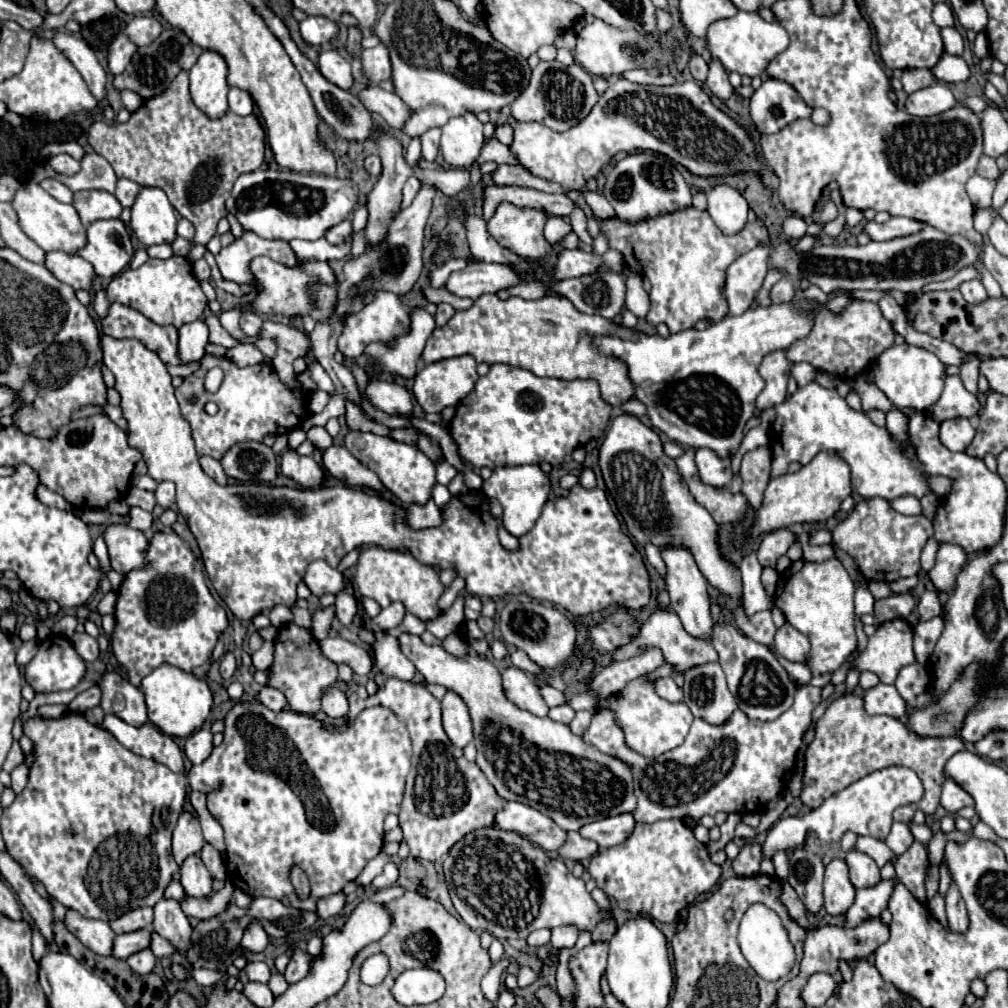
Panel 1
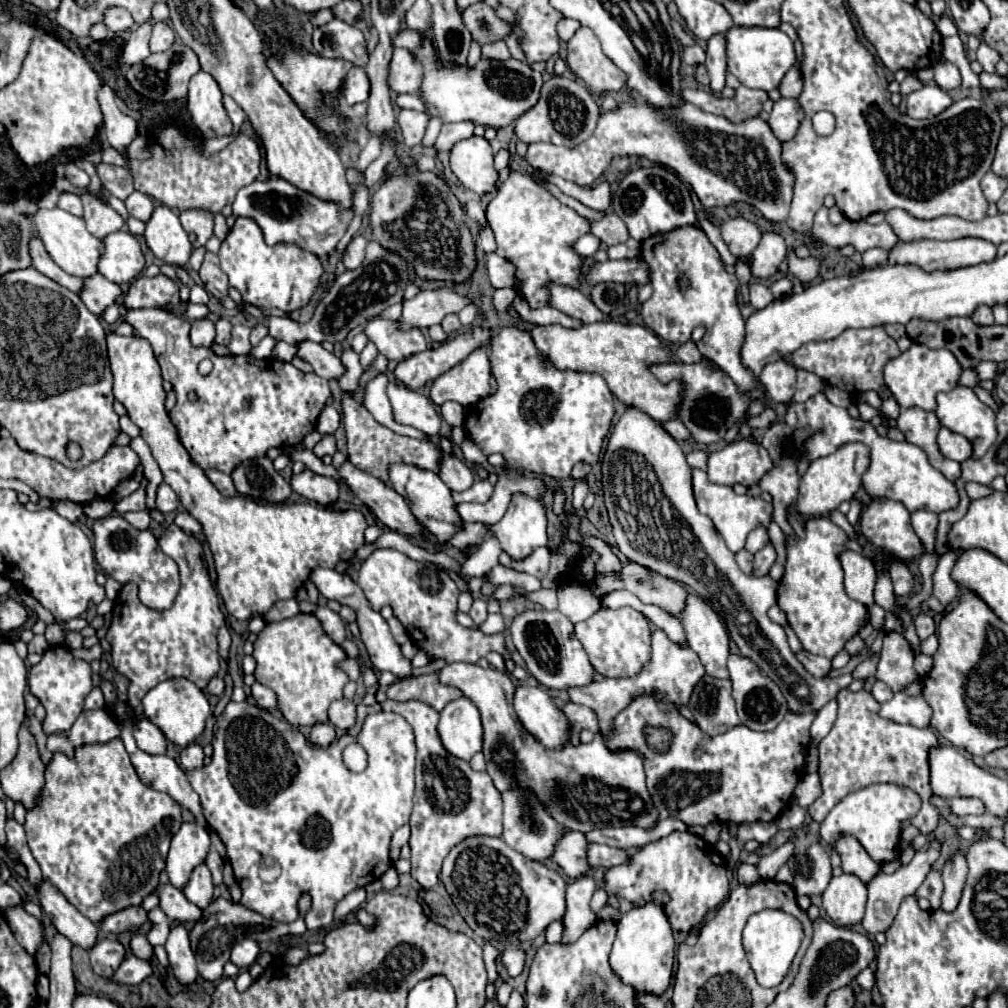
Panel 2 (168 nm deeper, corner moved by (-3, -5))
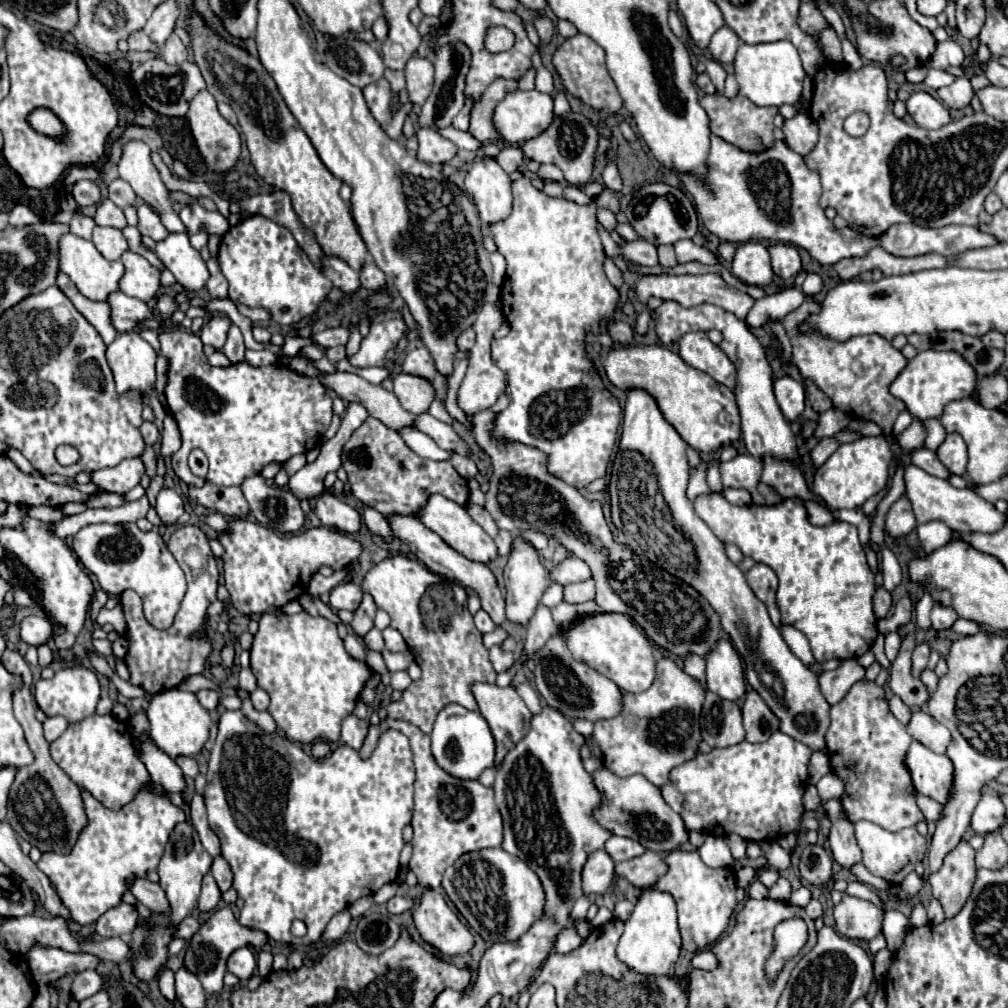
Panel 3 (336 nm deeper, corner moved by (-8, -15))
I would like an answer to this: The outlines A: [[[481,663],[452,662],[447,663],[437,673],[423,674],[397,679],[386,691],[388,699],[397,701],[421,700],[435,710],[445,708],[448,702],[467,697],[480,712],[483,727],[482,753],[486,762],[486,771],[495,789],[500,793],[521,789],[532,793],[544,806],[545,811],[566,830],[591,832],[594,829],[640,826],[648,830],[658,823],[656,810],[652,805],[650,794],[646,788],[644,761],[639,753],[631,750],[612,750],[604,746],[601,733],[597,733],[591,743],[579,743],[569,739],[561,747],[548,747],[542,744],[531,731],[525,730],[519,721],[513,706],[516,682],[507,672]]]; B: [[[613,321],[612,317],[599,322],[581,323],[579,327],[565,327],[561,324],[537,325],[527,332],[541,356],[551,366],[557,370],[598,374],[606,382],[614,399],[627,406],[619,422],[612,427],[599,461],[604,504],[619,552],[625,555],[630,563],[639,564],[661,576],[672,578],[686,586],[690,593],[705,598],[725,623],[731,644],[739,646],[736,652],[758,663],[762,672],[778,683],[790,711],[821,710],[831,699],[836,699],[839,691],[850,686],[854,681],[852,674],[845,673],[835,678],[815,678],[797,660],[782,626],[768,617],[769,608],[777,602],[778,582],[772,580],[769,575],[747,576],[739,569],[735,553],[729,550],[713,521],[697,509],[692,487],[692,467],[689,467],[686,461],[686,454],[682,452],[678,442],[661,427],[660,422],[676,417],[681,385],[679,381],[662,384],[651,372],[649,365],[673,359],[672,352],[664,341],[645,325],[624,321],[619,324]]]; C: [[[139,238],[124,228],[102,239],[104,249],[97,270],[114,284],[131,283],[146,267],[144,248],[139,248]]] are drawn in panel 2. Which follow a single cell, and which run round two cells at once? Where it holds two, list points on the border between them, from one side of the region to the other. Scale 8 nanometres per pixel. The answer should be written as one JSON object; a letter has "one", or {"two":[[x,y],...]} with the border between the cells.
{"A":{"two":[[437,672],[437,677],[442,683],[456,687],[463,696]]},"B":{"two":[[627,407],[633,406],[640,409],[659,423]]},"C":"one"}

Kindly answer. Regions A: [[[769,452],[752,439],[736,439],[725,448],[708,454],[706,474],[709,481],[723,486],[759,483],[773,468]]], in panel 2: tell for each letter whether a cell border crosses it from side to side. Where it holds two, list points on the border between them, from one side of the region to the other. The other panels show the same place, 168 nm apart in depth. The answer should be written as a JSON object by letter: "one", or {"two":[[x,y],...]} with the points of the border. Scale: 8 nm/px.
{"A":"one"}

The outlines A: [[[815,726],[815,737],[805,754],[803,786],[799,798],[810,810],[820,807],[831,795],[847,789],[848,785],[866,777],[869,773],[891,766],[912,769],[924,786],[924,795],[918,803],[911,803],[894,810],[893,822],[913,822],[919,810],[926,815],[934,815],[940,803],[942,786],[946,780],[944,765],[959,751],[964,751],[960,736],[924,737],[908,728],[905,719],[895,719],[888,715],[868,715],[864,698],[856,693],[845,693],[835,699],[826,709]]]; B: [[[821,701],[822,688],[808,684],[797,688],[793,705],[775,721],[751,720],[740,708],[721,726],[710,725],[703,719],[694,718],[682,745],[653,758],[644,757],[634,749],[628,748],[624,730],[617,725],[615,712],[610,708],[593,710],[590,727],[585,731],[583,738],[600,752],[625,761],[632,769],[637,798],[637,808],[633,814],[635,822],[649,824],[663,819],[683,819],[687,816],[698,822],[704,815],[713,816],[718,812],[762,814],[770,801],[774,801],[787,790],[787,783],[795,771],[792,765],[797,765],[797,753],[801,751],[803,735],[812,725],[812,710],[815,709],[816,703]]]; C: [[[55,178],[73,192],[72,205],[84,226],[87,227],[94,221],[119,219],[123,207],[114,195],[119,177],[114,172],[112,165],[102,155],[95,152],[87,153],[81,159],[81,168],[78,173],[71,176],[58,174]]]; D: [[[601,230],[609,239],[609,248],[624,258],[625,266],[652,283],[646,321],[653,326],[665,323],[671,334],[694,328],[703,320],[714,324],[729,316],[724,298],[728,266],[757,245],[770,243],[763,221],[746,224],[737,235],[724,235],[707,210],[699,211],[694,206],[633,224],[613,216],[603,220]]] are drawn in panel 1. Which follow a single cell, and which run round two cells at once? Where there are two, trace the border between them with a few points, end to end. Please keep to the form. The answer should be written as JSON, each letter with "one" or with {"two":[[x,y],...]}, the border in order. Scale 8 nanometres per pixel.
{"A":"one","B":"one","C":{"two":[[73,192],[82,189],[98,189],[113,194]]},"D":"one"}

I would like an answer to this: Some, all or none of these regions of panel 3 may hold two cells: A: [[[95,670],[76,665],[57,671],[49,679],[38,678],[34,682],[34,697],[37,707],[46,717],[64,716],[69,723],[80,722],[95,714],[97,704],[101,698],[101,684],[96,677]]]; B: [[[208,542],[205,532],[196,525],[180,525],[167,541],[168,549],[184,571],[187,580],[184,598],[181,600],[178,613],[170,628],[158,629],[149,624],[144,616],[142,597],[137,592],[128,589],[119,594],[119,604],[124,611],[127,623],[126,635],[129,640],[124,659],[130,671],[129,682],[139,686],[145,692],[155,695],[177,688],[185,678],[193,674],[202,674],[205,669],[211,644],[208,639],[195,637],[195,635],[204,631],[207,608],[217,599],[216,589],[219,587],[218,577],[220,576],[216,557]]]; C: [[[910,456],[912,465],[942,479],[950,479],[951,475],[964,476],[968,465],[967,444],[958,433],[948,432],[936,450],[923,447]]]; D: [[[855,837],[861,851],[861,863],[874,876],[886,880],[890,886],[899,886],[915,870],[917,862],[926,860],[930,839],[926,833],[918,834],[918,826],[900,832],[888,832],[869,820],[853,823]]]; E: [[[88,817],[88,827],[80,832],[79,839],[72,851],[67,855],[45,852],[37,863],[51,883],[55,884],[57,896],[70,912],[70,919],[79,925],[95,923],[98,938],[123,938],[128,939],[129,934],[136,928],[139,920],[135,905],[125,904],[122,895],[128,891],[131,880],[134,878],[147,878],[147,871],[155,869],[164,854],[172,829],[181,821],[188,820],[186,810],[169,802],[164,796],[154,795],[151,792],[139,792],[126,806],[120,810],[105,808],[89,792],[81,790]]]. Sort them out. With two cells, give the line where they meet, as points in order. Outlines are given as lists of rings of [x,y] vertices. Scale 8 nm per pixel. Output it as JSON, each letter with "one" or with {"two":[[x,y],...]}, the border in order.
{"A":"one","B":"one","C":{"two":[[935,450],[939,461],[951,474]]},"D":"one","E":{"two":[[123,903],[109,907],[94,922]]}}

